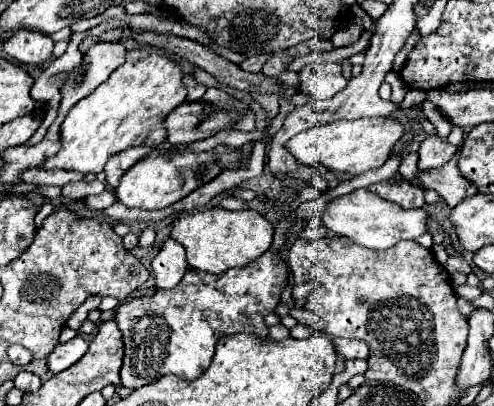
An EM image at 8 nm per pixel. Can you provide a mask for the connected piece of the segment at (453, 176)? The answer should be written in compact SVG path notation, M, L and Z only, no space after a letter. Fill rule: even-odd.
M458 151L450 162L446 162L440 170L418 170L414 180L408 180L420 188L430 188L436 190L450 208L454 208L458 202L462 202L468 196L474 196L478 192L478 188L464 180L462 174L458 170Z

